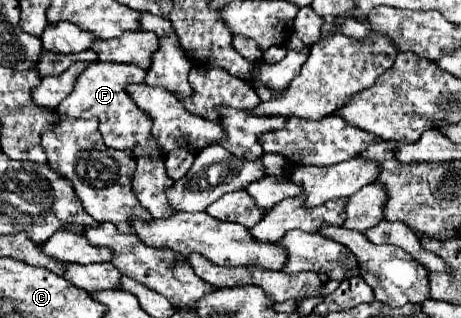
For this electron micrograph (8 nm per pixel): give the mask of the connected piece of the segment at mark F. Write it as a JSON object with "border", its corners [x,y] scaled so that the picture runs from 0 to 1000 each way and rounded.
{"border":[[[195,198],[191,217],[169,242],[161,286],[121,336],[121,349],[134,368],[169,368],[213,374],[213,406],[221,418],[226,450],[239,469],[260,475],[286,475],[291,462],[308,462],[325,494],[356,494],[338,456],[330,456],[330,381],[321,381],[321,362],[291,330],[286,305],[278,305],[273,267],[278,261],[312,261],[317,223],[295,204],[269,204],[269,198]]]}

